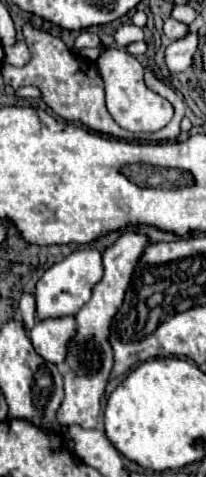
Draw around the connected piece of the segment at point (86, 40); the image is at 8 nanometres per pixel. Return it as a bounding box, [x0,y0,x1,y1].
[73,32,101,54]

